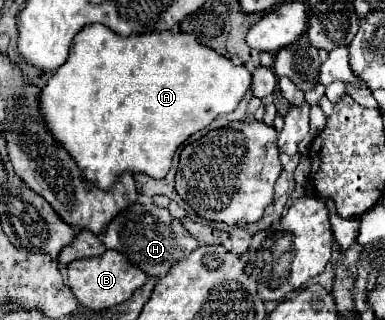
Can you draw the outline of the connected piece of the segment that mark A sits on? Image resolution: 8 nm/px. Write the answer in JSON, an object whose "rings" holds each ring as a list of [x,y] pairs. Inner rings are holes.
{"rings":[[[90,24],[74,36],[68,60],[54,72],[54,76],[48,80],[46,88],[40,94],[40,106],[42,106],[42,114],[46,118],[50,132],[58,138],[58,142],[66,150],[70,150],[70,154],[78,162],[84,178],[102,190],[110,190],[110,186],[116,182],[116,176],[120,176],[122,172],[132,172],[132,174],[142,172],[142,174],[148,174],[152,178],[164,178],[172,166],[172,158],[174,158],[174,152],[178,150],[178,146],[182,142],[186,142],[194,132],[206,128],[216,116],[226,114],[226,112],[234,112],[240,98],[246,94],[248,88],[250,88],[250,72],[244,66],[234,66],[226,56],[218,54],[216,50],[212,50],[208,46],[198,44],[192,34],[166,30],[166,32],[158,32],[158,34],[150,32],[150,34],[138,34],[138,36],[134,34],[130,38],[122,38],[120,34],[112,34],[112,30],[108,30],[108,26]]]}

